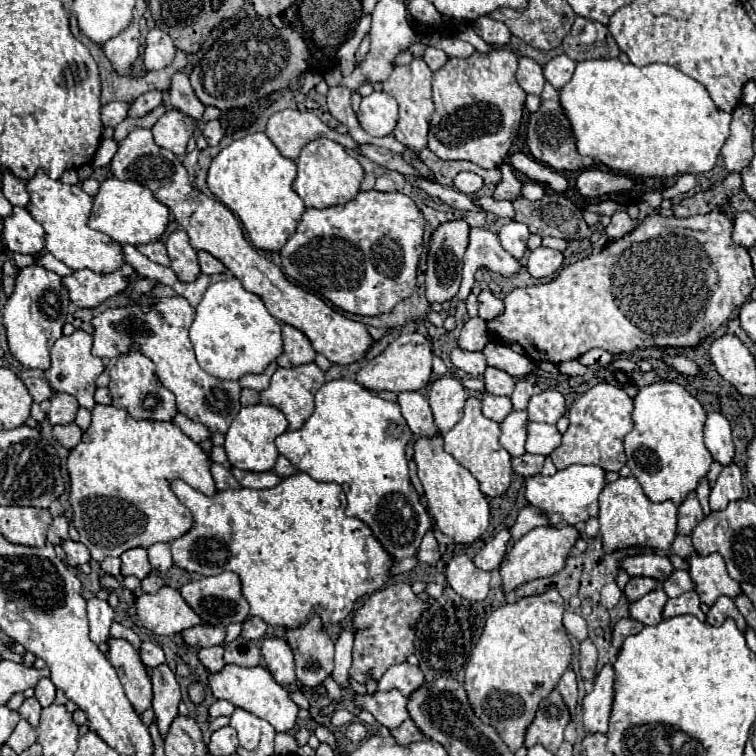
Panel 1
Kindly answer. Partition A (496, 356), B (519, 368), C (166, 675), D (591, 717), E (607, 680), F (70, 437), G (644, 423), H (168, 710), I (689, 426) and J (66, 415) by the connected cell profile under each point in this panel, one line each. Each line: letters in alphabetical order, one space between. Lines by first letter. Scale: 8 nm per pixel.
A B
C H
D E
F
G I
J

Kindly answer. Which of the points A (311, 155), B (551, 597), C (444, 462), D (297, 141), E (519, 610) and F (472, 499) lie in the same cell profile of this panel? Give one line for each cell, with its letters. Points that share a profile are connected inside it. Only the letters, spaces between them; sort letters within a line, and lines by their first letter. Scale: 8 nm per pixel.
A
B E
C F
D

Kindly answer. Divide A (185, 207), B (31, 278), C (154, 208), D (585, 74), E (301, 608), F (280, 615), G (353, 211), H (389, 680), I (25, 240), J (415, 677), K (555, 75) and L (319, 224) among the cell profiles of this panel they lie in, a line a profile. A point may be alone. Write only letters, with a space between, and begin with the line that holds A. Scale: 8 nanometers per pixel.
A
B
C
D
E F
G L
H J
I
K

